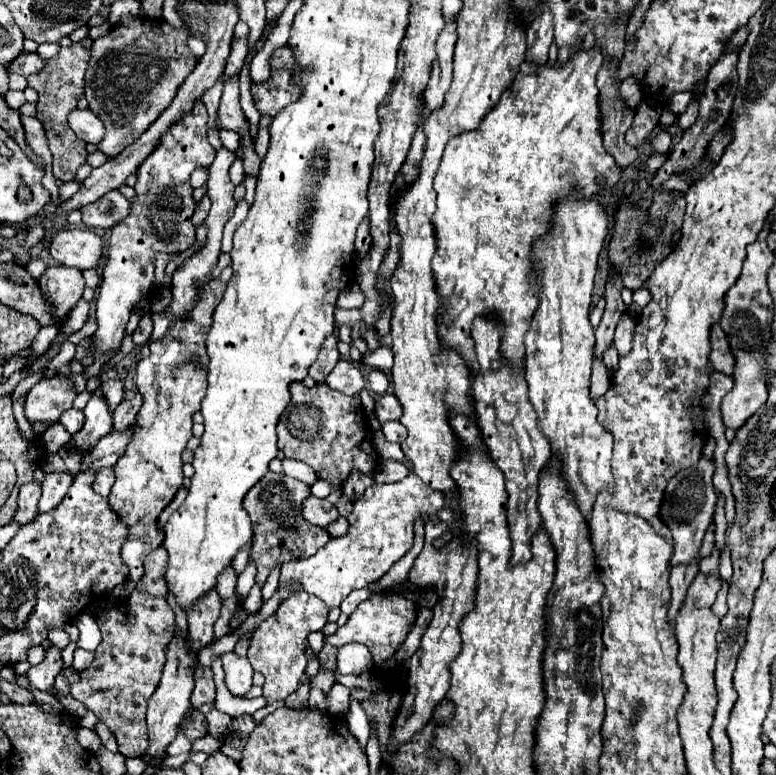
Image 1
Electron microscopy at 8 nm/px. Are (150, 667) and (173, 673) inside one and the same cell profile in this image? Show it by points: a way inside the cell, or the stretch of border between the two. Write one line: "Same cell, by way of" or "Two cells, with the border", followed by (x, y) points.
Two cells, with the border (148, 749), (146, 718), (148, 700), (152, 697), (160, 683), (166, 663), (166, 652), (175, 633)

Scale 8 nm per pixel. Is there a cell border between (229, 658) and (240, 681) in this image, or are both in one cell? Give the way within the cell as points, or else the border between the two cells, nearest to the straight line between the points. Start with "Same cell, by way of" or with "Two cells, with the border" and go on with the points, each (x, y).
Same cell, by way of (234, 670)

